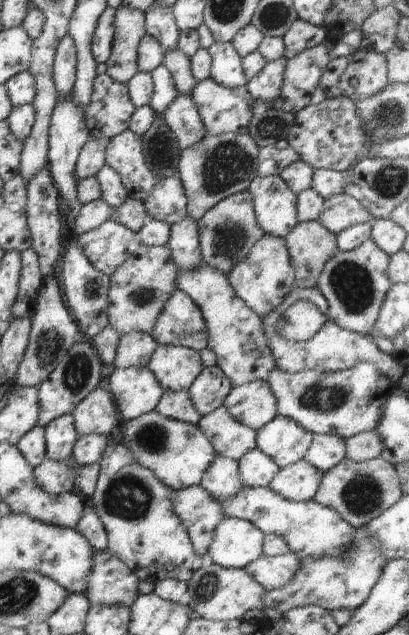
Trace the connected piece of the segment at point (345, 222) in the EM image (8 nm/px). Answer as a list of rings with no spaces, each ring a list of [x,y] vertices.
[[[342,193],[325,200],[318,222],[337,235],[355,224],[373,221],[373,216],[357,200]]]

